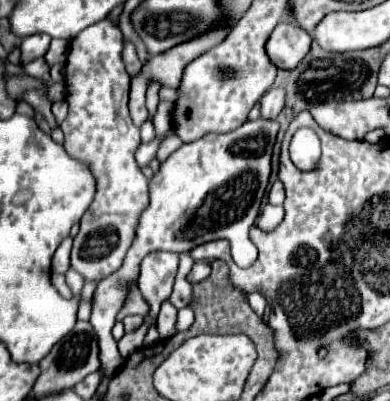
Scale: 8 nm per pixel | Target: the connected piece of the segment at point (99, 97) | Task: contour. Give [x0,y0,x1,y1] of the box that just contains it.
[61,20,147,282]

